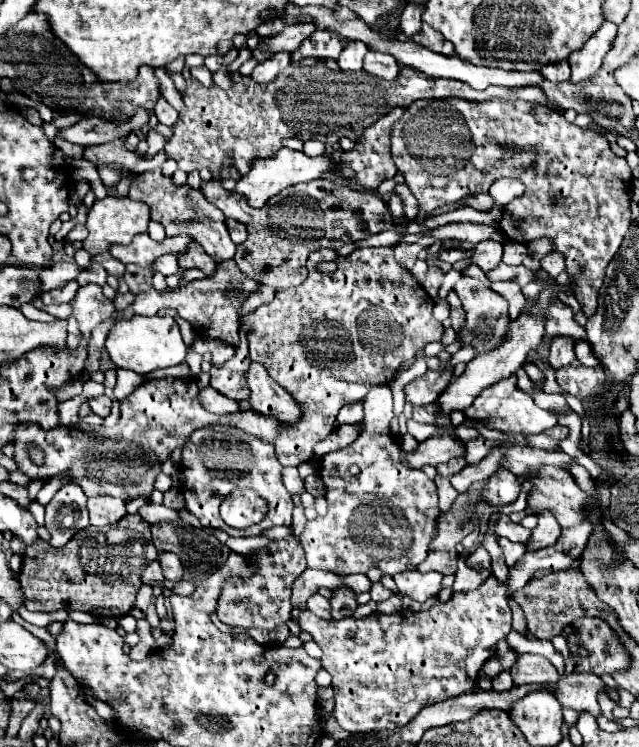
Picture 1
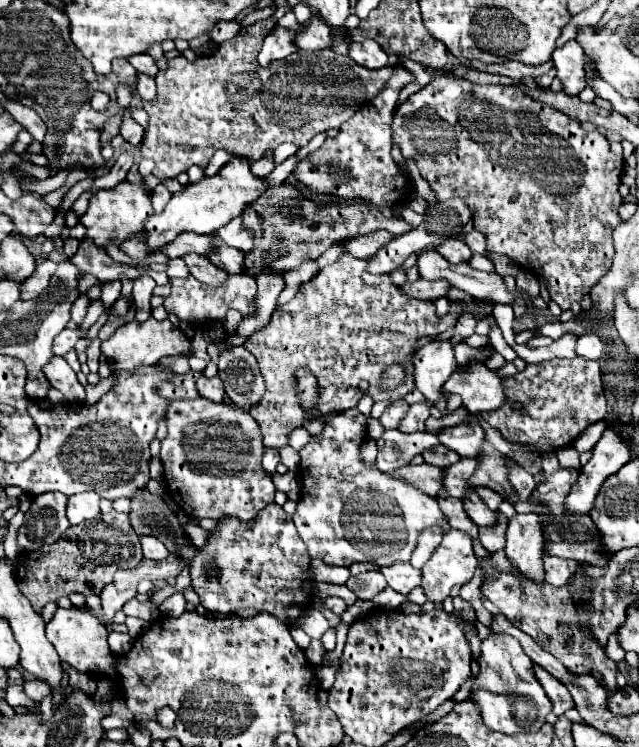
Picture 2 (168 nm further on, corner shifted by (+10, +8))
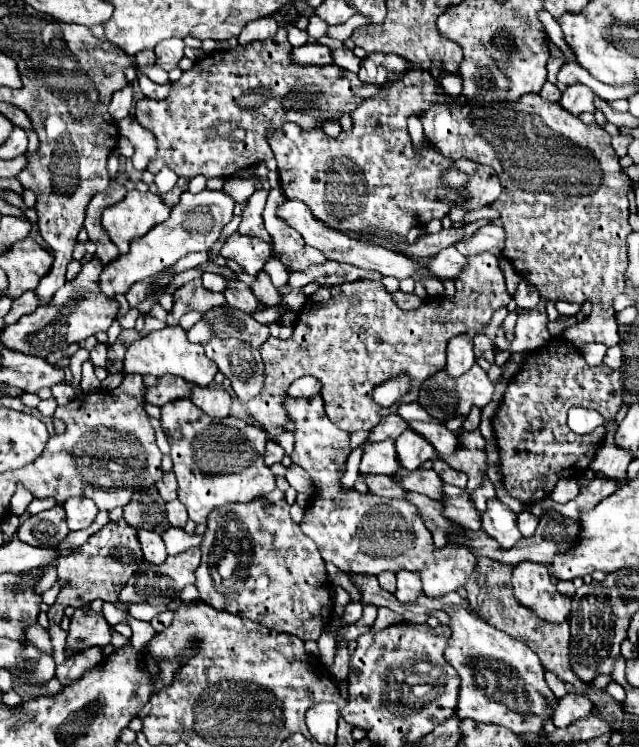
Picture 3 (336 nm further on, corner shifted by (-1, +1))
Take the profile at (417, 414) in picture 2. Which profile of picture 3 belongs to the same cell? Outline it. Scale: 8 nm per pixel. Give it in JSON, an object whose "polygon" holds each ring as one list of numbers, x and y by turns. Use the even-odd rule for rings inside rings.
{"polygon":[[407,429,399,439,397,439,397,453,399,461,407,471,419,469,421,463,432,460,435,457,434,447,413,429]]}

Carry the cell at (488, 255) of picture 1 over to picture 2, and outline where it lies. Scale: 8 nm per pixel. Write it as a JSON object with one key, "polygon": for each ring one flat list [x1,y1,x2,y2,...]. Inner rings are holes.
{"polygon":[[450,238,450,240,444,240,438,248,436,248,438,254,442,254,448,262,454,262,454,264,462,264,462,262,468,262,472,258,472,250,460,240,460,238]]}

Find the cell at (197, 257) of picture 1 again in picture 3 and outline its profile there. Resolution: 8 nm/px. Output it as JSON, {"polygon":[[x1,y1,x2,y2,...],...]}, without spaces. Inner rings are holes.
{"polygon":[[227,279,225,297,227,297,229,307,235,307,235,309,245,311,245,313,253,313,253,311,255,311,257,299,255,299,255,295,251,293,251,289,249,289,245,283,241,283,241,281]]}

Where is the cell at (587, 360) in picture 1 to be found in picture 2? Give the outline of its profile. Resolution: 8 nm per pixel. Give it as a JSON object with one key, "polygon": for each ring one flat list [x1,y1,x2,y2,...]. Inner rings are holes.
{"polygon":[[590,332,590,334,584,334,578,338,576,352,578,352,578,356,582,356,586,360,600,360,604,354,604,344,594,332]]}

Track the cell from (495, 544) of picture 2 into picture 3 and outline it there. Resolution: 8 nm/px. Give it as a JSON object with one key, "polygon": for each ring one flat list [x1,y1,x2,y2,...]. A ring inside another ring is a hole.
{"polygon":[[499,499,487,501,487,511,481,515,481,521,483,531,493,537,503,549,513,547,521,539,521,533,517,529,517,515]]}

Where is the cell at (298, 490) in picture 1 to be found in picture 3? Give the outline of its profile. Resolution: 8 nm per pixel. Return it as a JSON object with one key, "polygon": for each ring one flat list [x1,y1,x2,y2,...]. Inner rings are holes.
{"polygon":[[267,441,267,453,265,453,265,461,267,461,267,467,275,465,275,463,281,463,285,451,281,445,273,443,273,441]]}

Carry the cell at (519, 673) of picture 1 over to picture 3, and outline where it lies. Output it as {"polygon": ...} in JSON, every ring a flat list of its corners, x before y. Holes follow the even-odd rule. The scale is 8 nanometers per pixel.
{"polygon":[[565,695,565,697,559,699,553,723,555,723,555,727,565,729,573,721,591,715,591,709,593,709,593,703,589,701,589,697,585,697,585,695]]}

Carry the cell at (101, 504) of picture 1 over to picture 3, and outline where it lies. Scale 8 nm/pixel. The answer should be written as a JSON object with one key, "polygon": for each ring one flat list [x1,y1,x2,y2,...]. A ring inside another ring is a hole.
{"polygon":[[73,497,71,501,65,501,63,507,67,511,67,525,71,531,79,531,79,529,89,527,99,513,97,505,85,497]]}

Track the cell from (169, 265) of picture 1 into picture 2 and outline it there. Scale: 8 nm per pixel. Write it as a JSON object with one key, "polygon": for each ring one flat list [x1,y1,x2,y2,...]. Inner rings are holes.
{"polygon":[[174,258,174,260,170,260,170,262,168,262,168,270,166,270,166,274,168,274,170,278,186,278,186,276,190,276,188,266,184,264,182,258]]}

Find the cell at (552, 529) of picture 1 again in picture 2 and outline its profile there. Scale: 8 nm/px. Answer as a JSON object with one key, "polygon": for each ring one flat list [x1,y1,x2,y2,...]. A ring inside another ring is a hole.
{"polygon":[[516,514,508,522,506,532,506,558,518,570,522,578,544,586,544,566,542,552,544,538,540,528,540,516,536,514]]}

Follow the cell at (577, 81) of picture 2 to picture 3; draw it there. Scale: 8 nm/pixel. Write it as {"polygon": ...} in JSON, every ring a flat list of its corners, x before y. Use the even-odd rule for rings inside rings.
{"polygon":[[575,83,575,85,565,89,559,105,573,115,581,115,585,111,595,113,593,101,595,101,595,93,589,87,585,87,583,83]]}

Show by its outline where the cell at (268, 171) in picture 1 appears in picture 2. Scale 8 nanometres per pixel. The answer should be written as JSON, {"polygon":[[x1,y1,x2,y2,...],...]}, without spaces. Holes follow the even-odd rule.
{"polygon":[[234,158,228,166,220,170,220,174,204,176,198,182,190,182,182,192,172,194,164,212,150,216,144,222,142,226,142,232,146,234,144,244,152,254,164,248,166,244,174,242,174,238,180,236,182,232,212,234,220,226,228,224,232,218,240,216,252,200,258,200,262,196,262,192,264,192,264,180,252,176,250,162,246,158]]}

